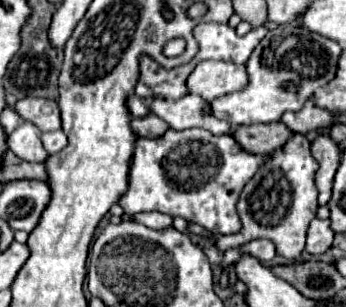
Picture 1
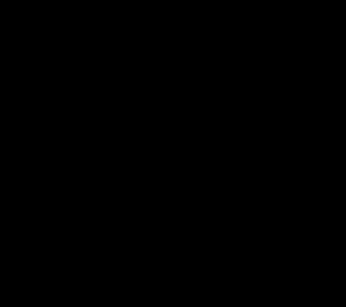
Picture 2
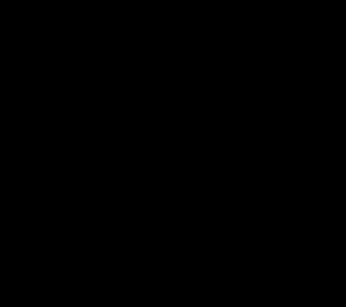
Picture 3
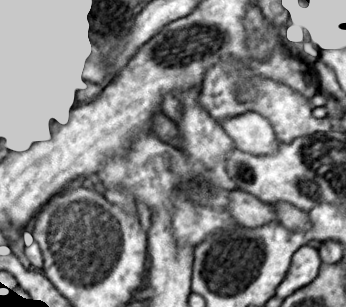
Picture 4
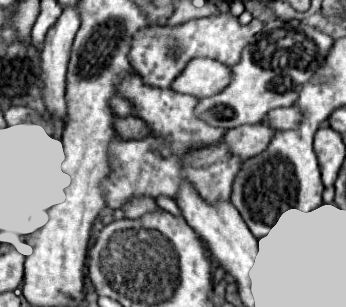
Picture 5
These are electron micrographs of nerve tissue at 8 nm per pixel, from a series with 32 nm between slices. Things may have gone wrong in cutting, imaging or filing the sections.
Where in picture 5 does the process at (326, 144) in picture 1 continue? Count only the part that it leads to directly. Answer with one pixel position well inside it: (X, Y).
(330, 149)

